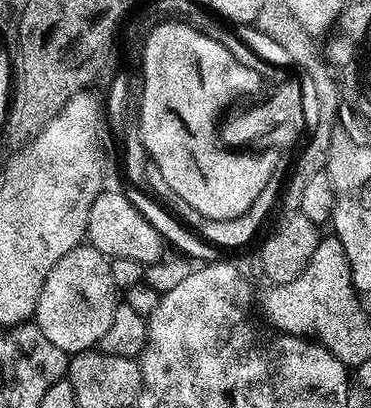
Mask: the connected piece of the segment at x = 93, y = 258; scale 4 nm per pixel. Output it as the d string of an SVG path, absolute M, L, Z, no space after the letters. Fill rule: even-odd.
M91 243L74 246L46 275L42 295L38 297L34 323L57 347L69 355L85 353L87 349L96 349L100 341L110 331L110 319L118 304L118 290L114 275L110 275L111 260L105 257Z

